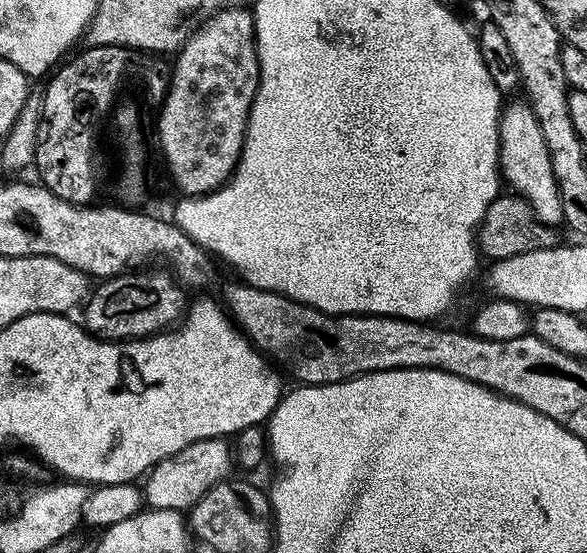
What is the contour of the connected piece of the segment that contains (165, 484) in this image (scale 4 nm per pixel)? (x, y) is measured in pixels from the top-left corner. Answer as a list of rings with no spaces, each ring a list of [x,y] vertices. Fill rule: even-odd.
[[[225,438],[196,441],[180,453],[172,453],[172,457],[164,457],[164,461],[154,464],[145,476],[144,503],[147,508],[159,511],[189,512],[190,508],[212,489],[212,485],[222,482],[232,471],[232,447]]]

